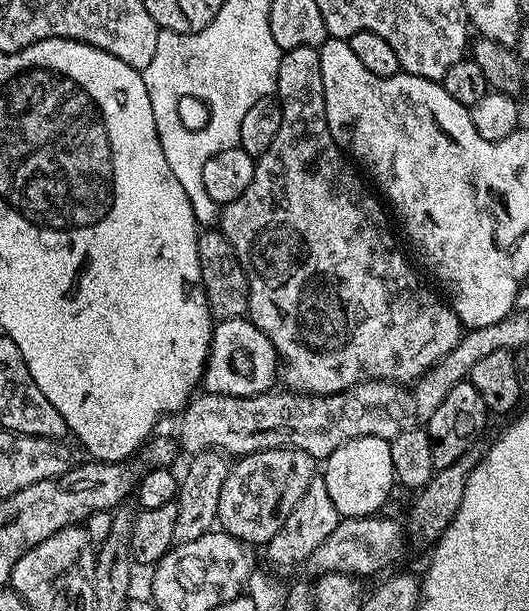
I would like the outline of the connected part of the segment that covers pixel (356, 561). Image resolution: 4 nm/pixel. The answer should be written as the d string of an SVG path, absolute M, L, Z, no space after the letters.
M378 514L366 515L365 517L357 517L349 519L340 518L338 525L333 529L333 533L313 550L312 555L305 562L305 570L311 574L311 577L318 577L327 571L333 573L345 573L346 575L357 575L360 577L368 577L367 575L375 575L378 571L386 572L390 563L395 563L403 555L403 531L405 535L405 527L402 522L399 523L395 519L379 519Z

